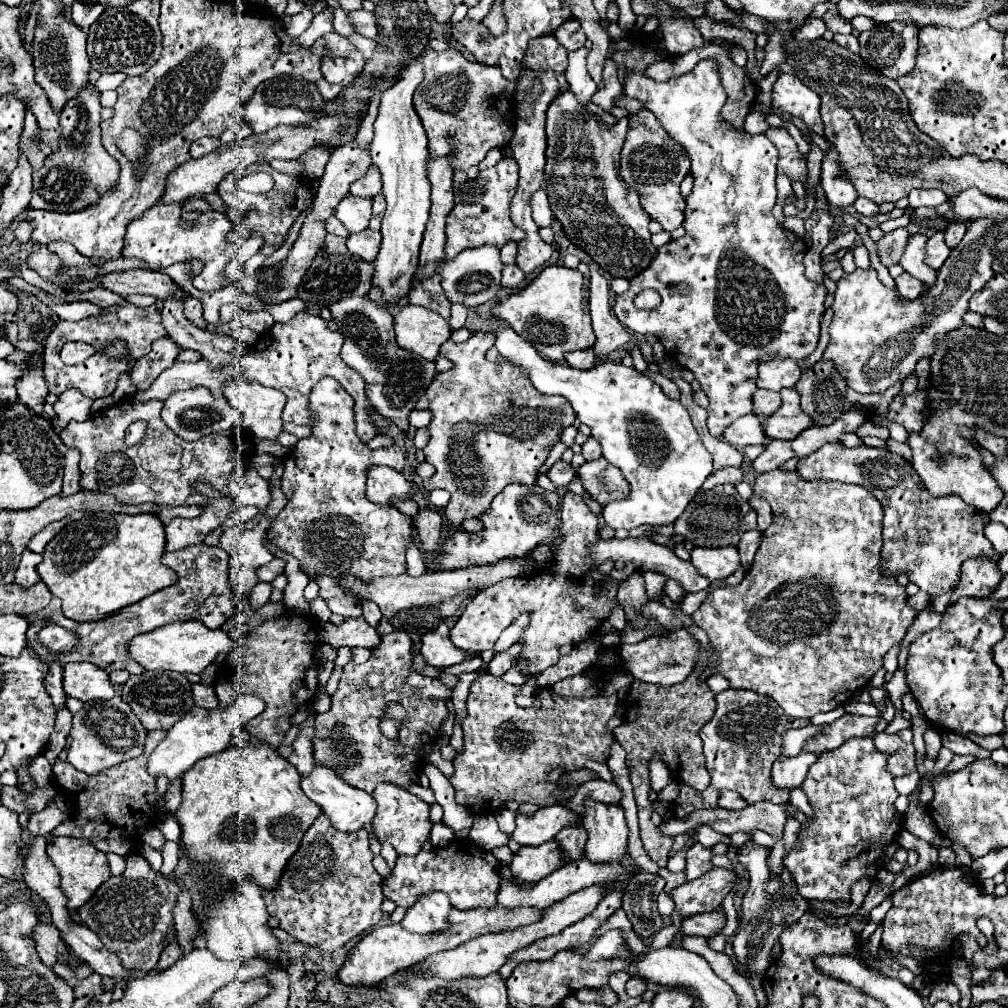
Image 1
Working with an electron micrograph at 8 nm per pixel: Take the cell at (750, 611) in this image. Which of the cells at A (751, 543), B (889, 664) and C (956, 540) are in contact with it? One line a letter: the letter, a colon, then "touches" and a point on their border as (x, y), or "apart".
A: touches (755, 551)
B: touches (887, 652)
C: touches (873, 496)

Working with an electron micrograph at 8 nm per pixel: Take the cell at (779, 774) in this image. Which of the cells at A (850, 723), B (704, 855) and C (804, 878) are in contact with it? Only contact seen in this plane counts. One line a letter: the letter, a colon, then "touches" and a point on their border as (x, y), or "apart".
A: touches (811, 751)
B: apart
C: touches (808, 770)

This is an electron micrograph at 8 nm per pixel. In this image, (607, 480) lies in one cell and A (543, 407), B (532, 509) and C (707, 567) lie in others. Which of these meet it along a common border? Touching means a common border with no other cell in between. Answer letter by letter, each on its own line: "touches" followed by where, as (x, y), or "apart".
A: apart
B: apart
C: apart

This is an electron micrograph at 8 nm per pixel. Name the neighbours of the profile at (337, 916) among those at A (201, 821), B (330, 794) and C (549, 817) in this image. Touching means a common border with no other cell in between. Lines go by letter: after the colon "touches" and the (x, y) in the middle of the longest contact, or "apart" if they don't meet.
A: touches (292, 854)
B: touches (336, 828)
C: apart

